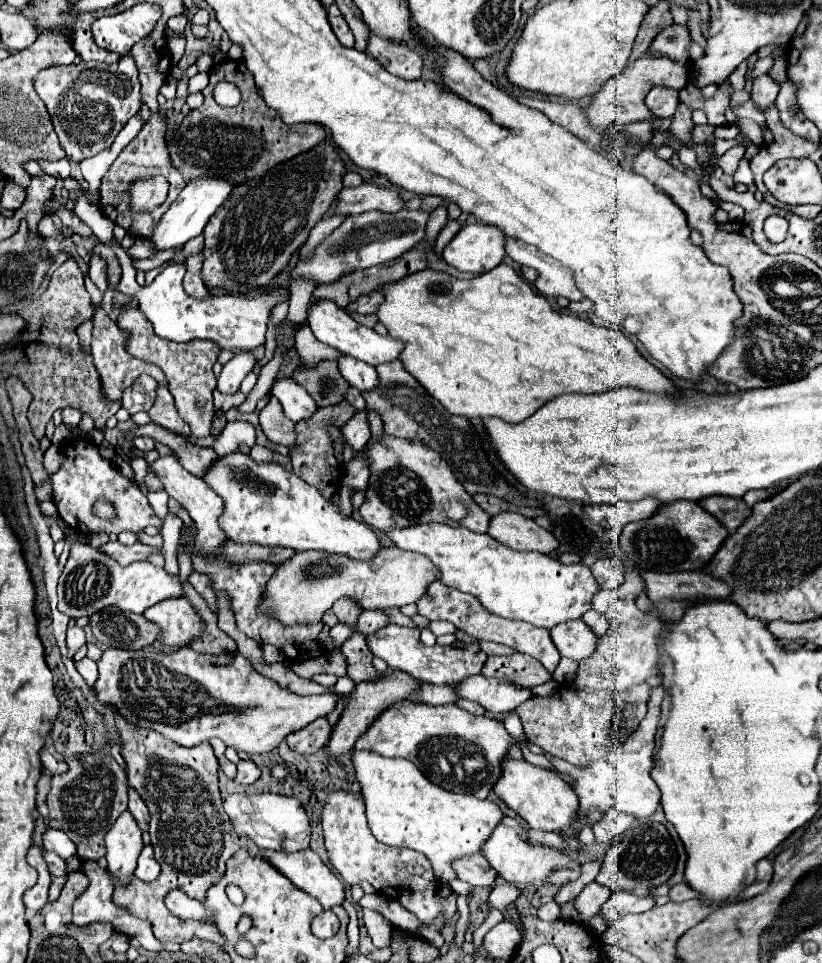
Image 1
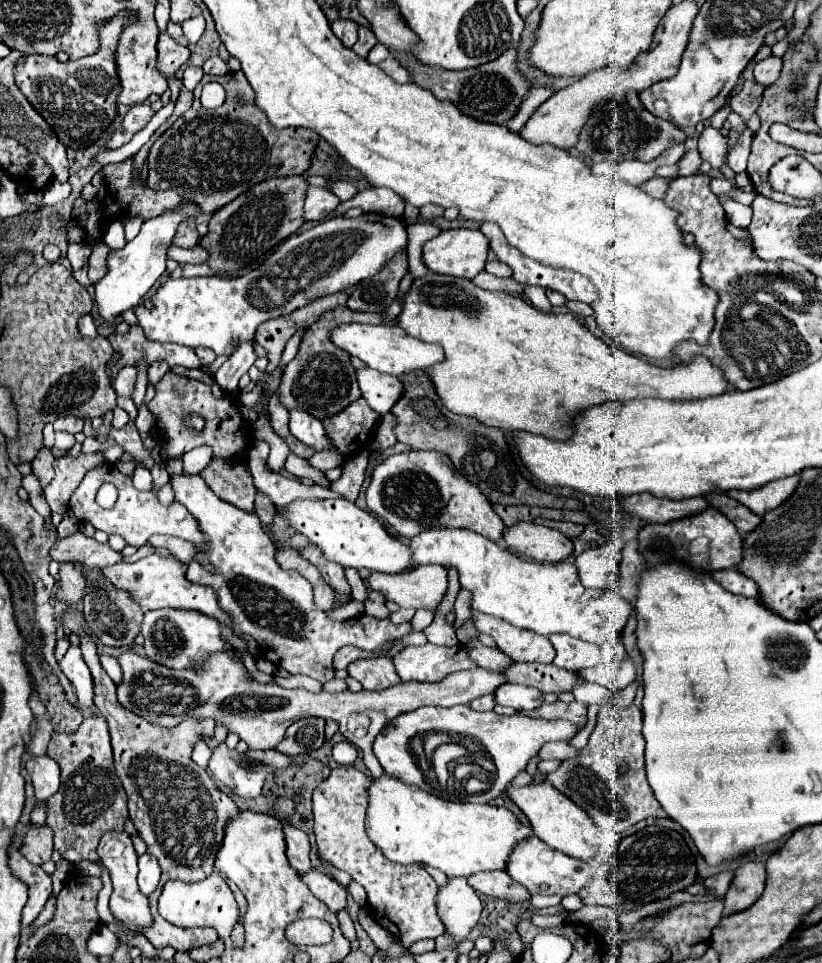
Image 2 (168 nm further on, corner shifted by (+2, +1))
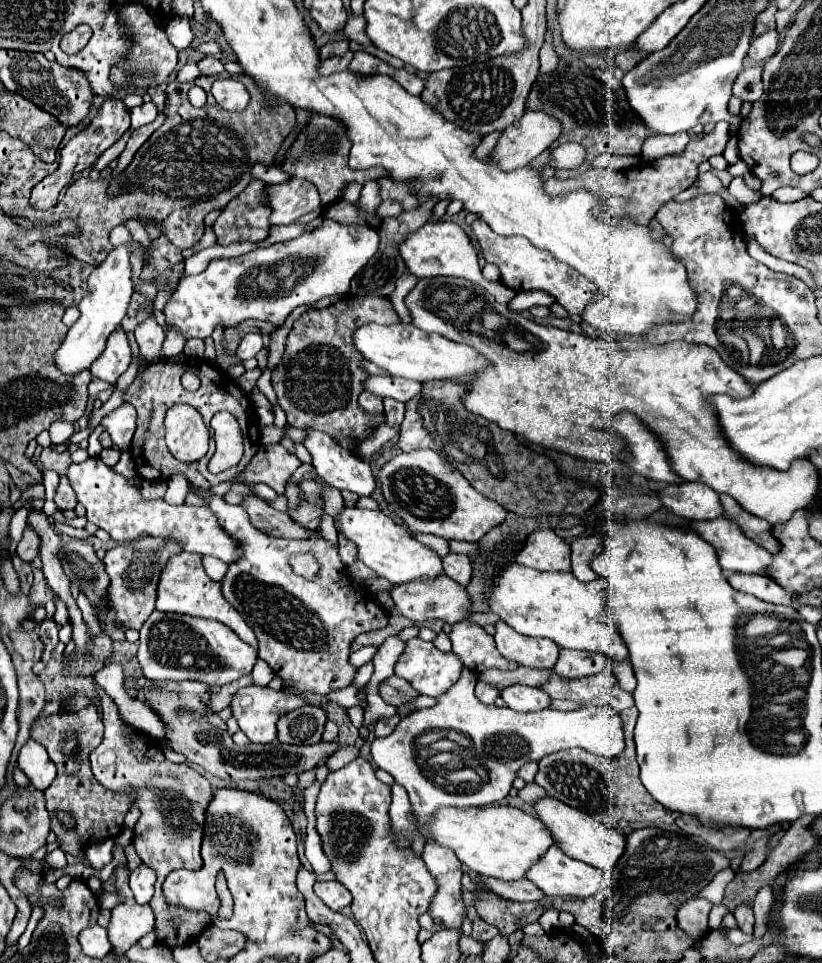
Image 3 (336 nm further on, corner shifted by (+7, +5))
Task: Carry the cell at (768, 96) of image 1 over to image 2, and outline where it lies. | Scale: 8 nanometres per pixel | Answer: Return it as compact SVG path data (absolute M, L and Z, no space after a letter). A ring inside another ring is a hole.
M769 55L769 57L761 59L761 61L757 61L755 63L755 79L757 79L757 83L761 83L765 87L775 83L775 79L779 79L781 67L783 67L783 61L781 61L781 57L775 57L775 55Z

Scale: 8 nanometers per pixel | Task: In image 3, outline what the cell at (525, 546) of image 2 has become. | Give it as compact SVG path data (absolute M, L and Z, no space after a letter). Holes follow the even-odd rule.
M552 529L534 531L516 555L516 563L538 571L570 571L570 547Z

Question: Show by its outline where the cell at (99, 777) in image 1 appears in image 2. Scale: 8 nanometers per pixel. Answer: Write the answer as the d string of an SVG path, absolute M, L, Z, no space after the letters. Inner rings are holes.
M101 715L85 717L83 723L75 733L53 733L47 755L55 759L61 765L61 787L55 795L47 799L47 825L55 831L55 849L61 853L63 859L71 861L73 865L79 861L99 861L97 857L97 845L101 837L109 831L123 831L123 825L127 821L127 797L125 791L115 775L113 769L113 751L109 743L109 731L107 721Z

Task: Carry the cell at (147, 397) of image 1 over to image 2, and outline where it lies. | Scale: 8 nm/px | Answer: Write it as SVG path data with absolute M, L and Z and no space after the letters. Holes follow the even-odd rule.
M125 365L123 369L119 369L119 373L113 379L115 393L123 395L123 397L131 397L133 387L135 387L135 379L137 379L137 369L133 365Z

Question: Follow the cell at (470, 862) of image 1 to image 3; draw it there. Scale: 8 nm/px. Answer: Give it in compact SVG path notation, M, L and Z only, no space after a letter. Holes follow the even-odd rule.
M478 875L478 879L482 879L482 883L488 891L494 891L494 895L502 895L502 899L538 901L538 899L544 897L544 893L528 879L502 881L502 879L490 879L490 877L482 877L482 875Z

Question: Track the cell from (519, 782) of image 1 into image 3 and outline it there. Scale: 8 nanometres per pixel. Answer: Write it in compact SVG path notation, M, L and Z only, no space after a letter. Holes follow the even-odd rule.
M538 799L534 803L534 811L538 815L538 819L542 819L542 823L548 827L548 831L556 837L556 845L572 859L576 861L584 861L592 867L598 869L608 869L612 871L618 863L618 857L624 853L626 847L626 835L620 831L614 831L610 827L606 827L604 823L598 823L594 817L576 811L574 807L566 807L564 803L558 803L558 799Z

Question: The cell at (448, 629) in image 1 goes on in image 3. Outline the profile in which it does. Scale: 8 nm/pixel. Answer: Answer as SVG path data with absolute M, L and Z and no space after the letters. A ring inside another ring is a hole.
M194 491L200 499L206 501L206 507L214 511L218 523L222 529L234 537L238 549L242 551L242 557L234 563L228 565L228 571L224 575L222 583L222 593L226 601L246 619L246 623L254 629L260 649L258 657L264 659L272 671L282 677L282 679L292 679L294 687L298 691L312 691L312 693L328 693L334 689L348 687L356 669L348 665L350 657L350 643L354 641L356 635L364 631L376 631L388 625L388 615L374 597L366 591L354 591L350 589L350 579L348 571L342 565L338 557L338 547L322 537L318 539L306 539L306 541L294 541L294 539L278 539L278 537L268 537L260 529L256 529L250 523L248 513L240 505L230 505L226 503L220 495L208 493L208 491ZM300 553L312 553L318 559L318 575L314 579L302 579L292 571L290 559Z

